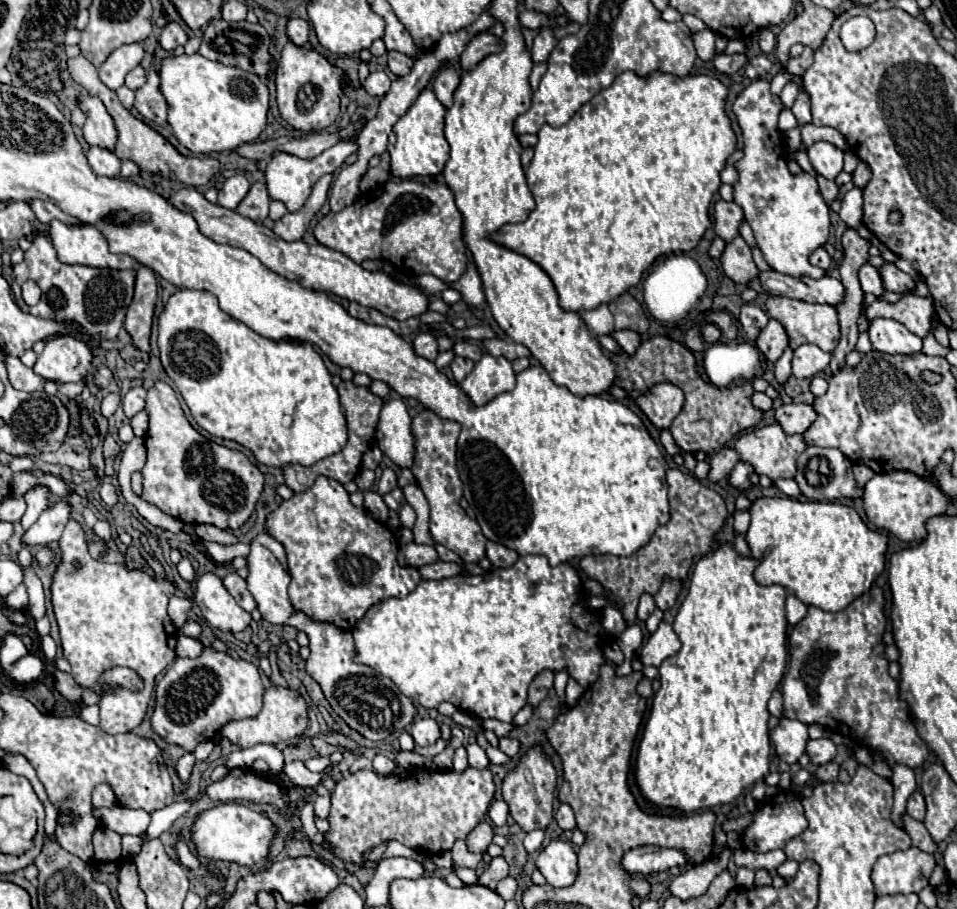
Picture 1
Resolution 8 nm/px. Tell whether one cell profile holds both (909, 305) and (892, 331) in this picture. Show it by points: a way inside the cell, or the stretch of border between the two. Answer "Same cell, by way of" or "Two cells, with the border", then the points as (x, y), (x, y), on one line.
Two cells, with the border (870, 322), (878, 318), (892, 319), (903, 324), (908, 330), (911, 330), (923, 339)

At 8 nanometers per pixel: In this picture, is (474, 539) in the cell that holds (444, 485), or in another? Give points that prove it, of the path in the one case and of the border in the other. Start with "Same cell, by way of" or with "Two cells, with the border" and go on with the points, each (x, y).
Same cell, by way of (439, 499), (445, 512)

